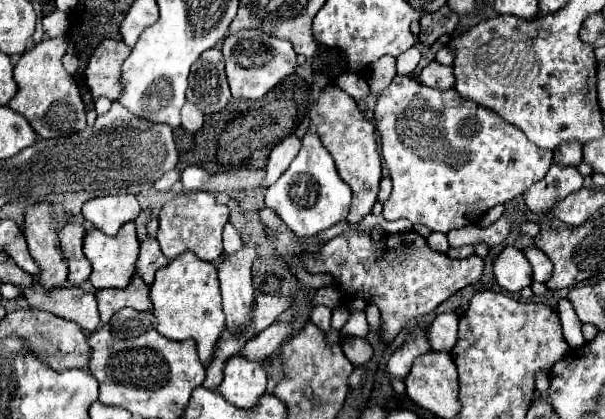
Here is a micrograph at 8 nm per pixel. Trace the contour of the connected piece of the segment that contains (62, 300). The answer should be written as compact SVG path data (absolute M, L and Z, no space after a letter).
M31 285L27 293L23 293L21 289L21 295L31 307L75 321L83 331L95 331L99 325L95 295L85 291L83 287L59 287L51 293L43 293L39 285Z

